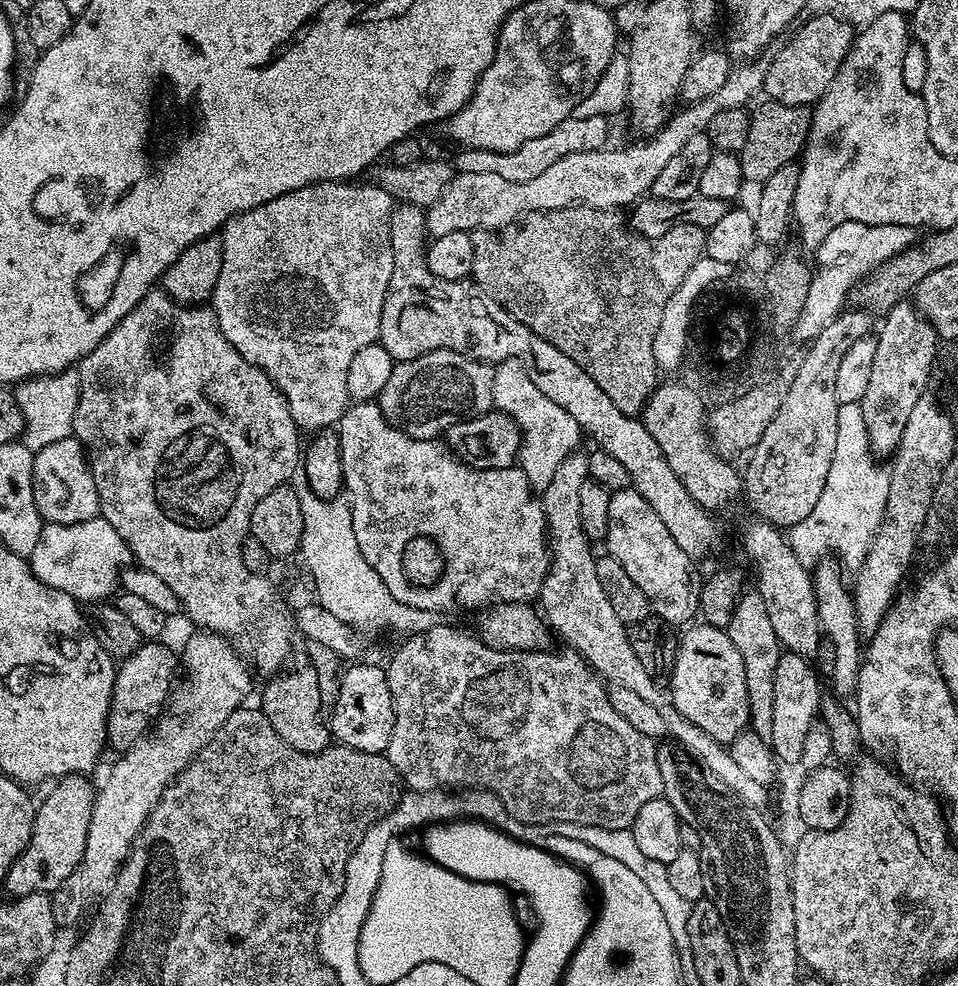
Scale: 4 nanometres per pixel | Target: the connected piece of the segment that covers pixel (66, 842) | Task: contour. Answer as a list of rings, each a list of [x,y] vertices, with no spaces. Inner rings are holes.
[[[83,775],[62,776],[44,796],[44,801],[36,804],[36,817],[32,827],[32,837],[26,850],[10,866],[2,882],[9,897],[46,892],[51,894],[66,882],[84,863],[86,834],[90,830],[90,814],[96,801],[97,789],[87,784]]]

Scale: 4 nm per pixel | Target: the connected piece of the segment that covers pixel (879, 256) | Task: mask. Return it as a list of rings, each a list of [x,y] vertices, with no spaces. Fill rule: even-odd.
[[[849,223],[846,232],[849,232],[854,239],[860,240],[854,246],[854,254],[844,252],[833,264],[828,264],[825,268],[820,269],[817,267],[812,273],[810,294],[806,294],[808,308],[804,318],[804,329],[808,342],[818,334],[822,334],[822,330],[826,330],[826,326],[830,326],[830,322],[834,322],[834,318],[839,312],[845,311],[852,289],[857,284],[867,278],[875,268],[881,268],[886,262],[890,262],[890,258],[902,254],[902,250],[911,248],[918,240],[917,229],[897,224]]]

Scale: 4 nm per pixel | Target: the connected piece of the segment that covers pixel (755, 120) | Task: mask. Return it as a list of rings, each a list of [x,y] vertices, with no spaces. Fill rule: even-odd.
[[[777,100],[763,102],[756,109],[751,109],[749,130],[746,144],[738,153],[742,174],[749,185],[763,184],[770,174],[782,170],[782,166],[793,163],[803,153],[804,145],[808,143],[808,131],[812,125],[812,108],[799,104],[790,106],[780,104]]]

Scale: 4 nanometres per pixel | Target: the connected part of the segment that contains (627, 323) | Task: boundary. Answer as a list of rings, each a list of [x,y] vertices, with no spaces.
[[[575,204],[569,208],[559,208],[549,212],[528,212],[519,220],[501,228],[478,228],[471,233],[471,237],[474,242],[474,266],[471,279],[475,284],[486,294],[490,294],[490,298],[494,298],[494,302],[501,304],[511,316],[518,318],[522,326],[534,330],[534,334],[550,342],[550,346],[558,346],[558,350],[562,350],[566,358],[574,358],[574,362],[578,362],[578,366],[582,366],[582,370],[586,370],[586,374],[590,374],[590,378],[594,378],[594,382],[602,386],[602,391],[610,397],[610,402],[614,402],[614,406],[618,406],[618,410],[632,414],[643,409],[645,401],[658,385],[658,378],[656,378],[658,369],[653,344],[658,334],[658,326],[662,322],[666,293],[658,284],[654,271],[651,270],[652,249],[649,241],[632,231],[626,223],[625,213],[615,208],[592,208],[590,205]]]

